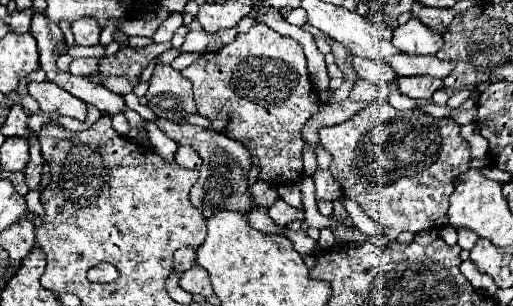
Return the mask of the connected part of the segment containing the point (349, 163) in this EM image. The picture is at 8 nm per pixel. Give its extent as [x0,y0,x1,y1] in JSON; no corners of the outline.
[319,101,471,241]

